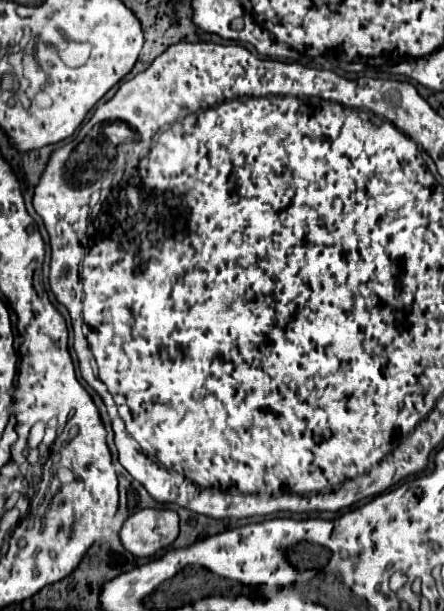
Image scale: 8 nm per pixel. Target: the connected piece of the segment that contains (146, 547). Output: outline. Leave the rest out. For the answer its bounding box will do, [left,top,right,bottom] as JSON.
[121,509,179,557]

